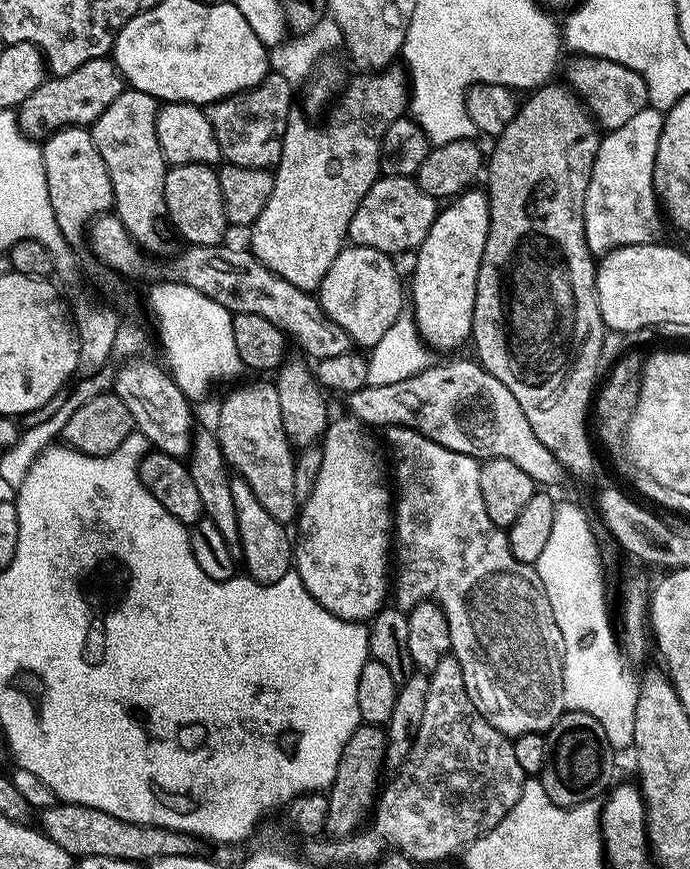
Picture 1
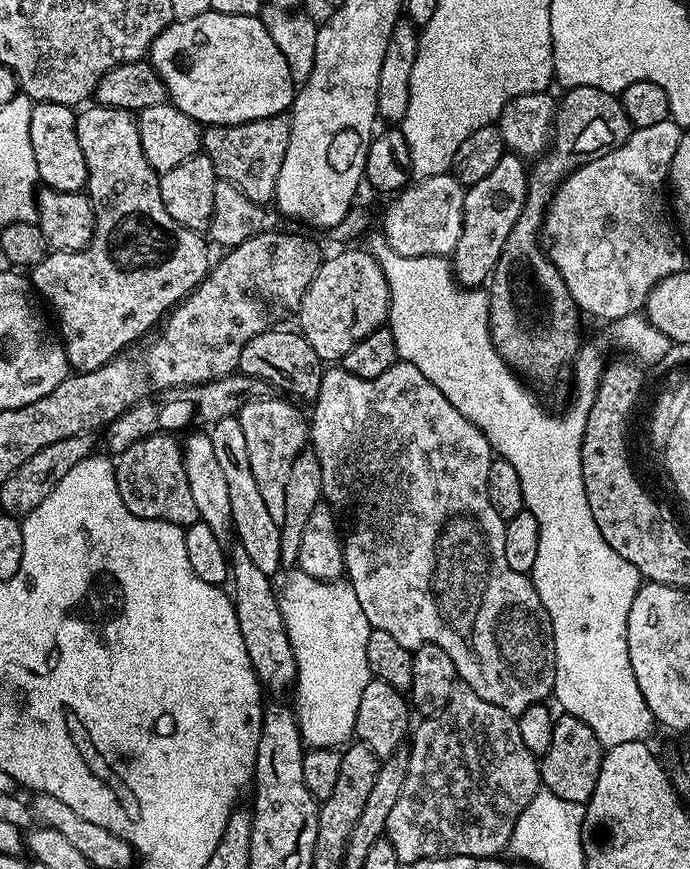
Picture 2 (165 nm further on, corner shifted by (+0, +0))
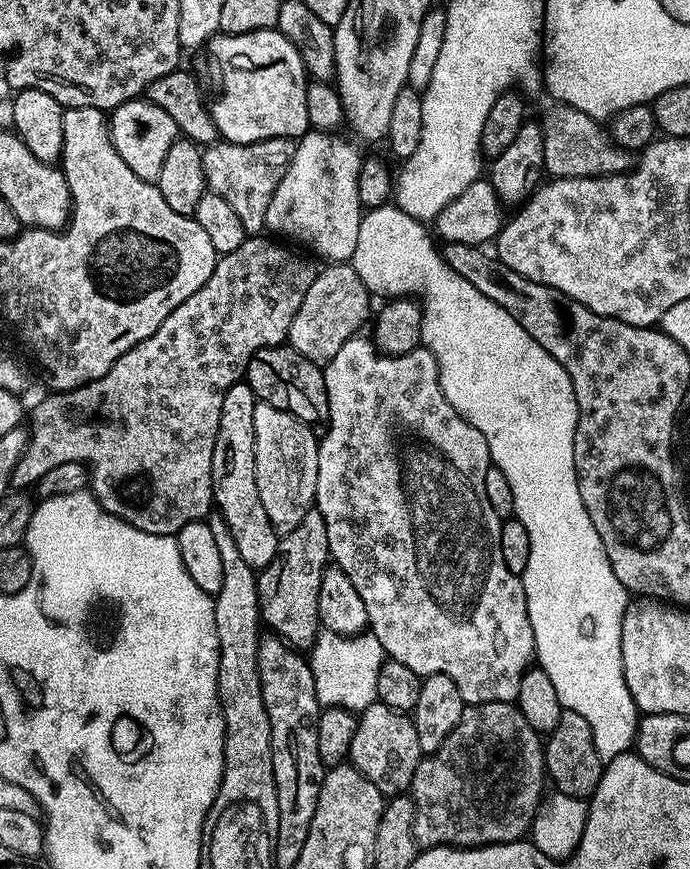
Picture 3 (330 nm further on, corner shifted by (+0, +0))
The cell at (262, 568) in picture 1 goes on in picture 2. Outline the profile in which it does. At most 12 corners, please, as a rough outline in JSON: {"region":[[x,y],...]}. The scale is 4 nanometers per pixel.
{"region":[[235,415],[211,425],[235,539],[262,570],[282,568],[266,511]]}

